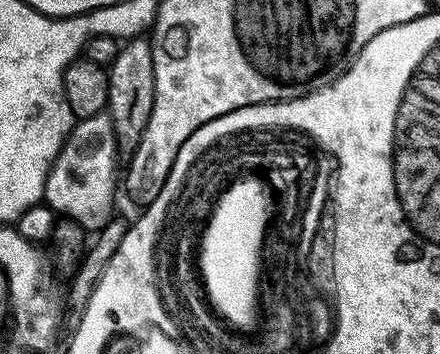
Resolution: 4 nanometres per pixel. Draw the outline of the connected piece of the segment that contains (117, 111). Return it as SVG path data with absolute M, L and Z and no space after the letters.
M142 35L129 38L117 50L108 70L108 114L114 122L117 146L130 151L140 141L141 132L145 130L150 111L153 110L154 63L151 40Z

